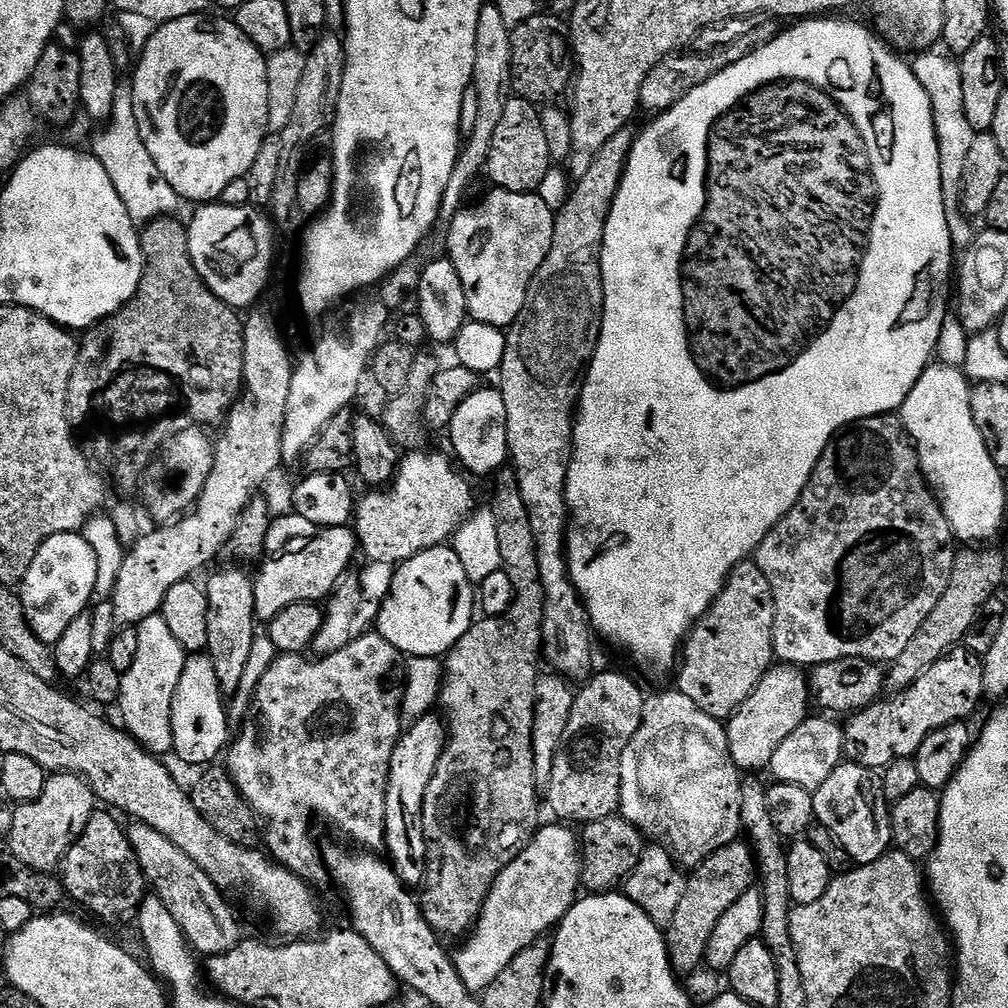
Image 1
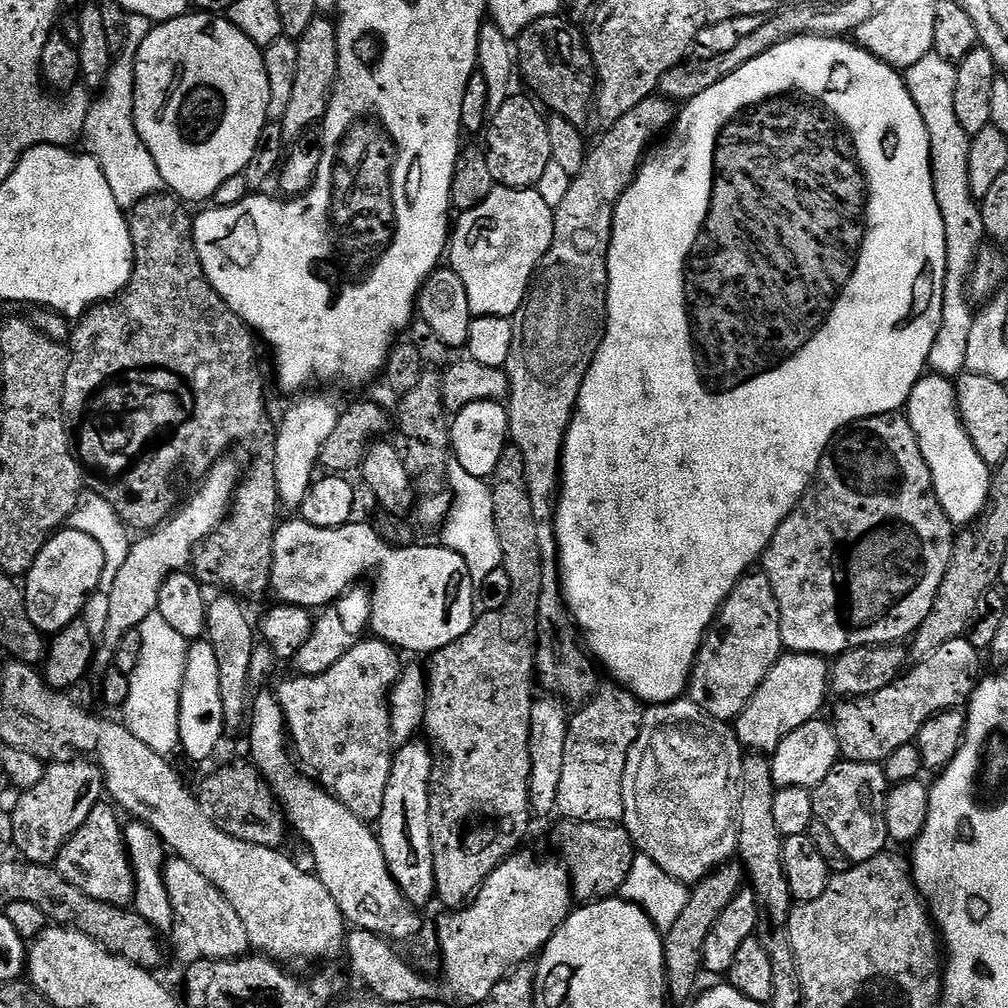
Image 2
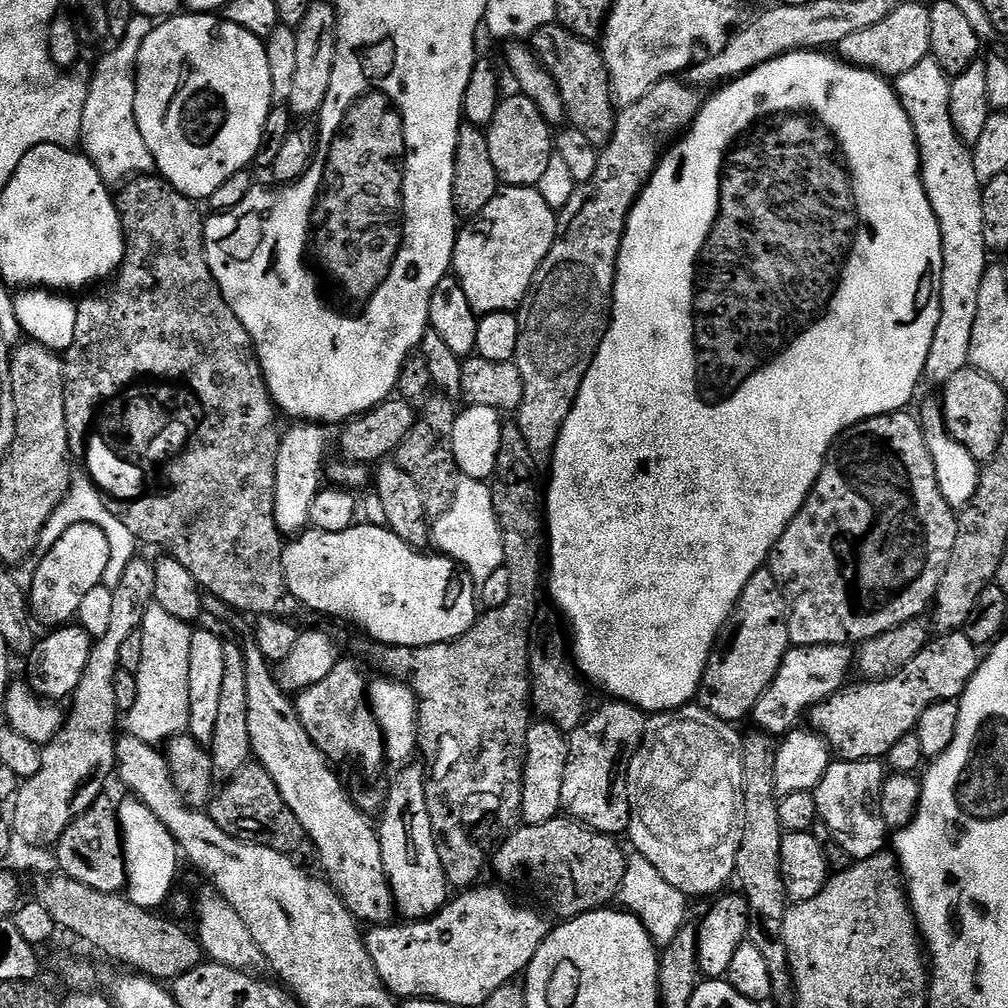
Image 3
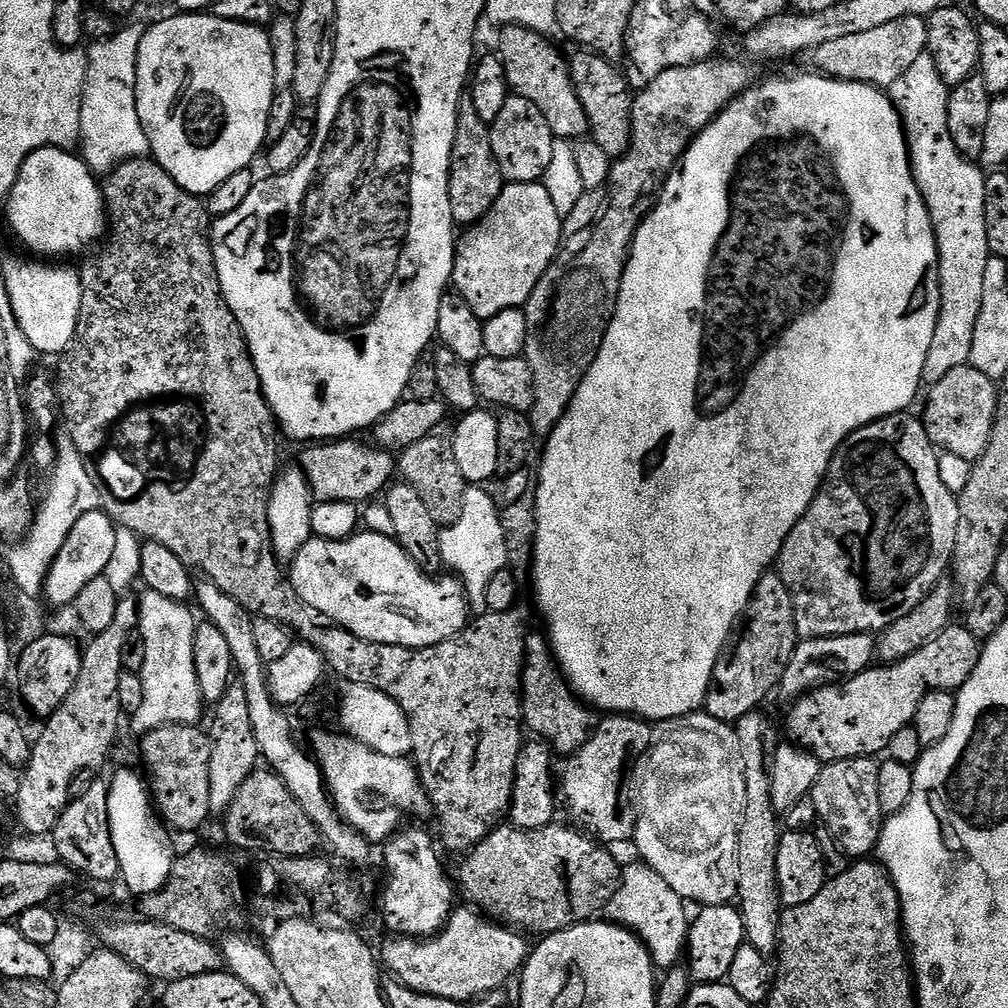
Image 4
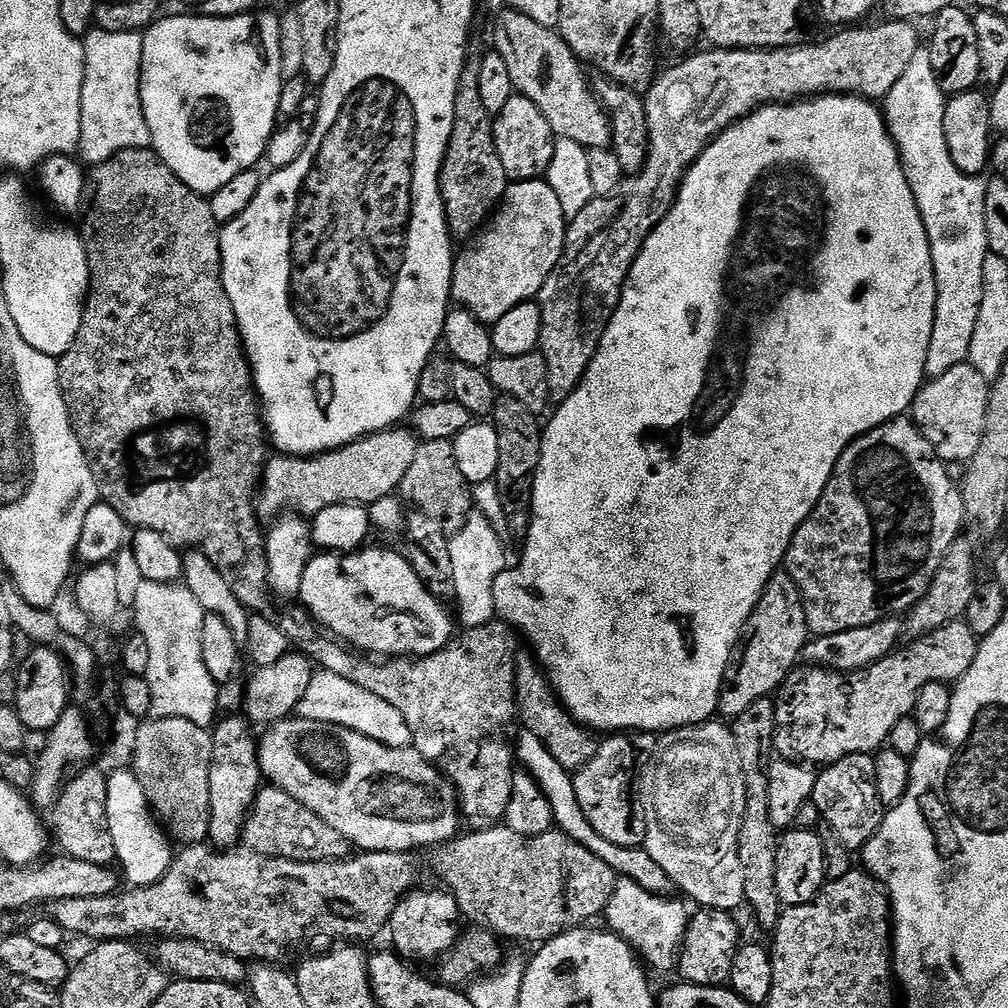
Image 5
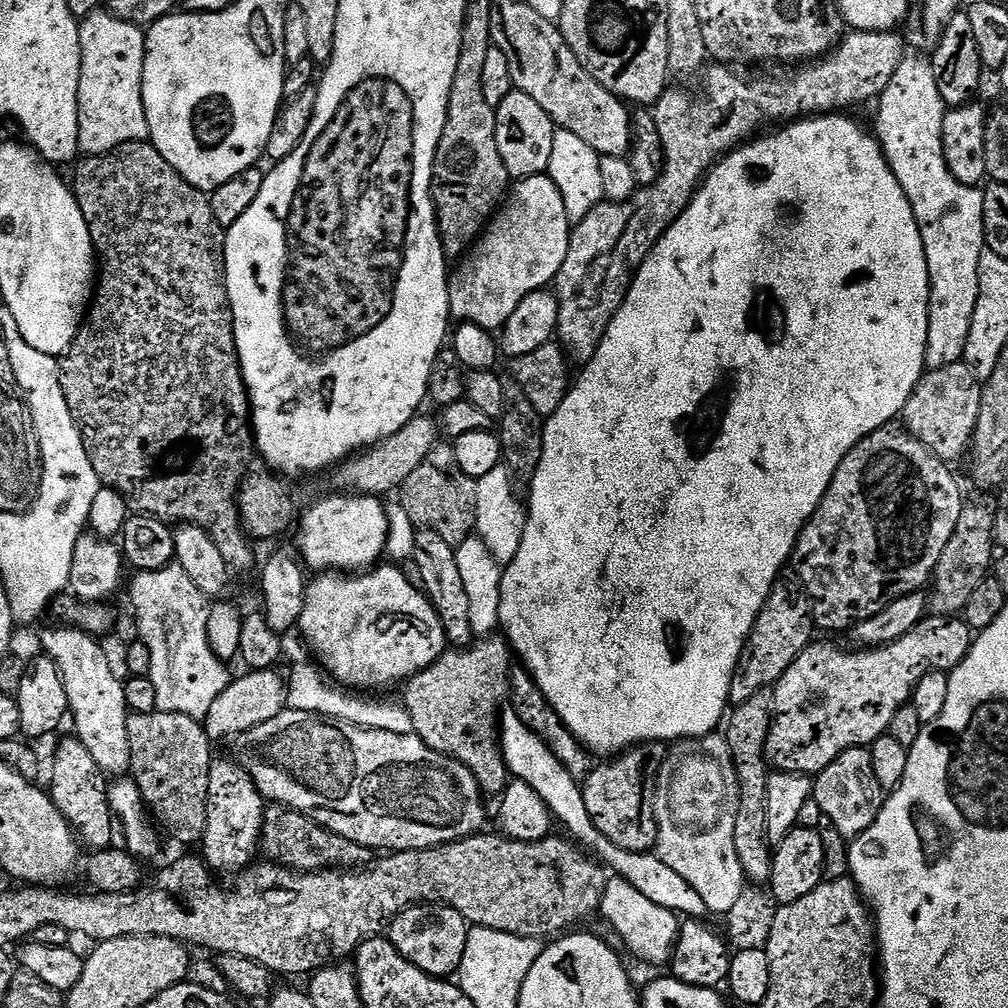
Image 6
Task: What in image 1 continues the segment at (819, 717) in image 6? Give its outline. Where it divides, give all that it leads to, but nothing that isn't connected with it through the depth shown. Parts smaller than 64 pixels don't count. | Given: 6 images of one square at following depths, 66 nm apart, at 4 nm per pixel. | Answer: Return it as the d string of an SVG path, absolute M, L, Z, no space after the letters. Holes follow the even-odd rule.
M963 646L953 648L949 655L934 662L934 666L930 666L930 670L926 670L926 674L922 674L922 678L915 680L909 688L887 698L881 698L869 708L851 713L847 717L848 724L843 725L844 751L847 759L873 770L883 770L896 760L915 757L918 746L926 742L931 732L947 724L953 724L956 720L967 721L968 716L975 714L980 700L985 699L982 686L983 673L984 665L981 657L974 655L970 649Z

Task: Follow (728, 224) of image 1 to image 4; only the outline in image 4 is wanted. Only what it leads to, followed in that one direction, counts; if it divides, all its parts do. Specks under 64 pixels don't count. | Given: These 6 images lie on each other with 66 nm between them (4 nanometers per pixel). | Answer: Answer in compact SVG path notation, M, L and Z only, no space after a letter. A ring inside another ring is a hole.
M823 74L811 75L784 76L781 80L757 83L747 92L737 96L724 111L719 112L688 145L688 149L659 189L658 203L641 220L636 237L632 240L632 246L628 250L628 265L624 267L620 297L616 303L616 313L612 315L612 321L606 330L606 338L590 370L582 378L566 414L546 437L545 444L548 445L543 445L542 448L540 483L536 485L536 550L532 553L530 569L532 580L536 583L536 604L548 623L546 635L565 680L585 704L604 714L627 714L641 720L659 722L703 709L704 699L714 688L712 675L720 652L728 645L728 639L740 623L758 582L775 565L790 530L794 530L802 514L806 514L810 502L814 502L816 492L828 472L832 455L840 449L840 445L851 432L857 432L868 424L875 424L884 416L911 409L916 391L922 388L922 366L926 366L926 354L930 351L930 342L934 342L934 330L940 321L940 263L932 219L914 182L912 163L908 157L908 139L904 137L904 124L900 121L896 107L892 104L892 97L887 91L872 84L834 80Z

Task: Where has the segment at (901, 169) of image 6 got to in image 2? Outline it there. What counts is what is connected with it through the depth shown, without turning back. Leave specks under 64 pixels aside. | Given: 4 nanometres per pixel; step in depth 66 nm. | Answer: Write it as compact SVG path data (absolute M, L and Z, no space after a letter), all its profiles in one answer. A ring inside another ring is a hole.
M933 51L926 54L926 58L914 62L914 66L910 66L903 73L903 78L926 122L926 134L930 136L932 151L934 194L938 198L938 210L942 210L942 222L946 226L946 278L942 298L942 326L938 326L938 338L934 338L934 346L930 346L928 368L935 375L956 378L966 369L966 350L970 346L970 326L974 315L974 304L970 299L972 267L986 240L980 206L970 188L972 142L966 130L962 128L962 122L958 122L958 114L954 112L956 65Z

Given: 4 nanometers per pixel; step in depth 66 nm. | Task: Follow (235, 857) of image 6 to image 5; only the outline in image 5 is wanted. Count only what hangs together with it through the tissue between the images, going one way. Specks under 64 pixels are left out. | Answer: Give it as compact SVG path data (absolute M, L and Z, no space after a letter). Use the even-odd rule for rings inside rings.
M240 714L228 716L225 720L217 719L211 729L213 758L210 762L208 840L220 850L234 848L241 843L244 821L262 784L258 744L254 736L252 740L251 730L249 721Z

